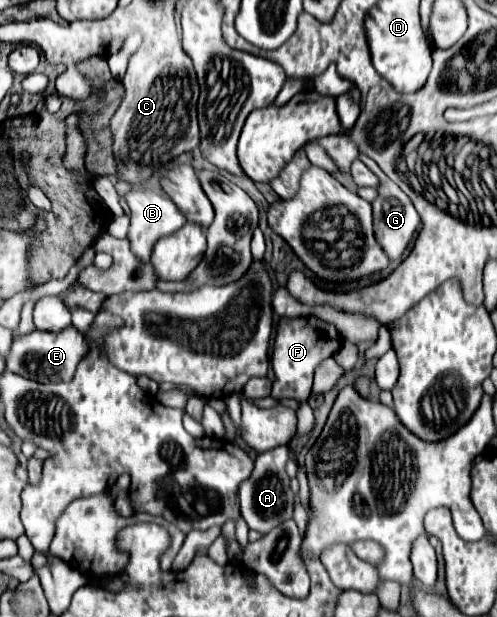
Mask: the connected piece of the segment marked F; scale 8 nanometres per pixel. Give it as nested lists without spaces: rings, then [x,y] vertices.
[[[311,316],[307,318],[281,318],[275,344],[273,344],[273,356],[271,366],[275,372],[275,382],[271,396],[273,398],[295,398],[295,400],[309,400],[311,388],[313,388],[313,372],[319,366],[321,360],[327,356],[333,356],[333,352],[341,346],[339,332],[333,324],[327,324],[323,320],[315,320]]]

